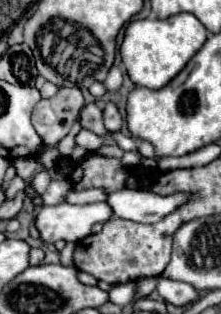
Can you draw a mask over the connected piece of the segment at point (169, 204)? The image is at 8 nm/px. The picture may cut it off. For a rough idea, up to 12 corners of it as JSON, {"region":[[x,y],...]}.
{"region":[[111,192],[117,218],[147,224],[175,212],[189,192]]}

